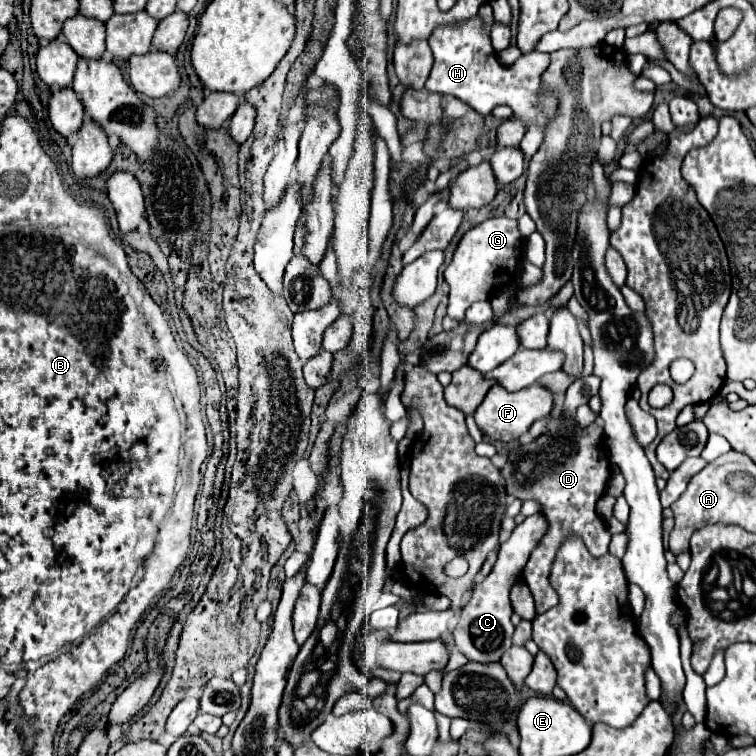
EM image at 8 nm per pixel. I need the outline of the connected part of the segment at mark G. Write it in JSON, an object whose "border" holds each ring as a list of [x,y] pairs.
{"border":[[[490,218],[468,230],[454,250],[452,262],[444,270],[444,278],[450,286],[448,316],[462,322],[464,312],[472,302],[488,300],[492,290],[504,286],[516,278],[516,270],[522,254],[522,238],[516,220],[510,218]]]}

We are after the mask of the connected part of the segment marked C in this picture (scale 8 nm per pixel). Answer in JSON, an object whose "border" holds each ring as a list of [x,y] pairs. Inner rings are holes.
{"border":[[[542,514],[528,516],[522,524],[518,524],[512,530],[512,536],[500,546],[498,560],[492,568],[492,572],[474,586],[470,602],[462,608],[460,622],[454,628],[454,640],[462,654],[466,654],[468,660],[474,662],[498,662],[500,656],[512,646],[512,634],[514,626],[510,622],[512,606],[510,606],[510,590],[520,580],[522,568],[526,566],[526,560],[530,552],[534,550],[534,544],[542,540],[542,532],[546,532],[546,520]]]}

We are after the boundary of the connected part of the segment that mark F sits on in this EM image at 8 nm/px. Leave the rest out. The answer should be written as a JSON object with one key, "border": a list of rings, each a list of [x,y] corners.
{"border":[[[534,384],[528,388],[522,388],[518,392],[506,392],[502,386],[492,386],[484,398],[484,402],[476,408],[474,412],[474,420],[478,424],[478,428],[482,430],[484,436],[492,438],[492,440],[502,440],[502,442],[510,442],[520,438],[530,426],[532,422],[546,418],[552,410],[552,392]]]}

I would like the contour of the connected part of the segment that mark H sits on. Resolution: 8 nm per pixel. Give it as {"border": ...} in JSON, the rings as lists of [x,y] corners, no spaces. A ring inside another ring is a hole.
{"border":[[[480,16],[462,20],[458,24],[442,24],[434,28],[428,42],[434,54],[434,66],[424,88],[438,94],[452,94],[470,104],[470,108],[482,116],[490,114],[496,104],[508,104],[514,114],[528,124],[528,132],[522,138],[520,150],[524,158],[530,160],[544,138],[544,124],[554,116],[558,104],[552,92],[546,92],[542,98],[536,94],[541,89],[541,75],[548,68],[550,55],[533,51],[522,54],[510,66],[500,64],[490,44],[490,28]]]}

